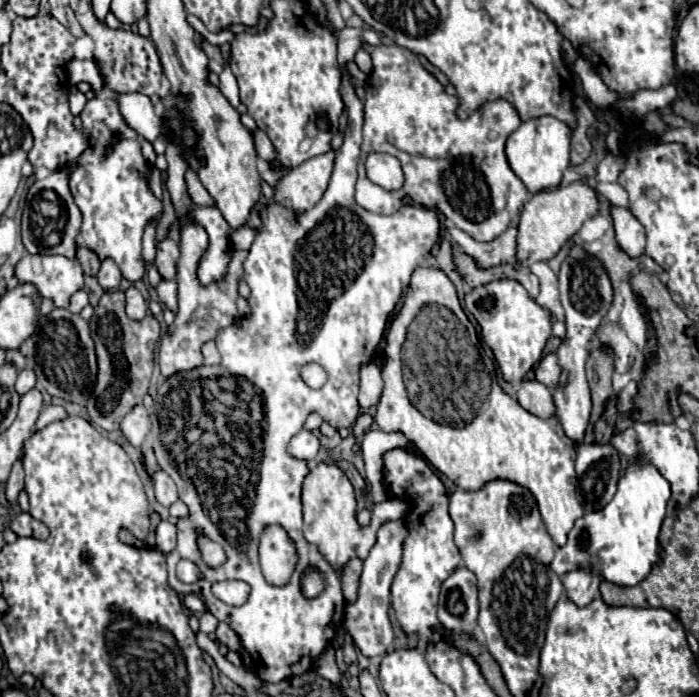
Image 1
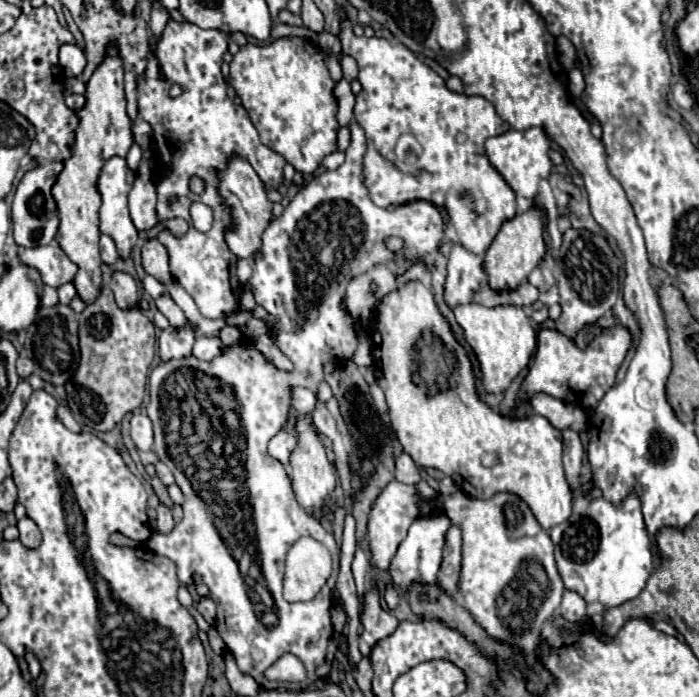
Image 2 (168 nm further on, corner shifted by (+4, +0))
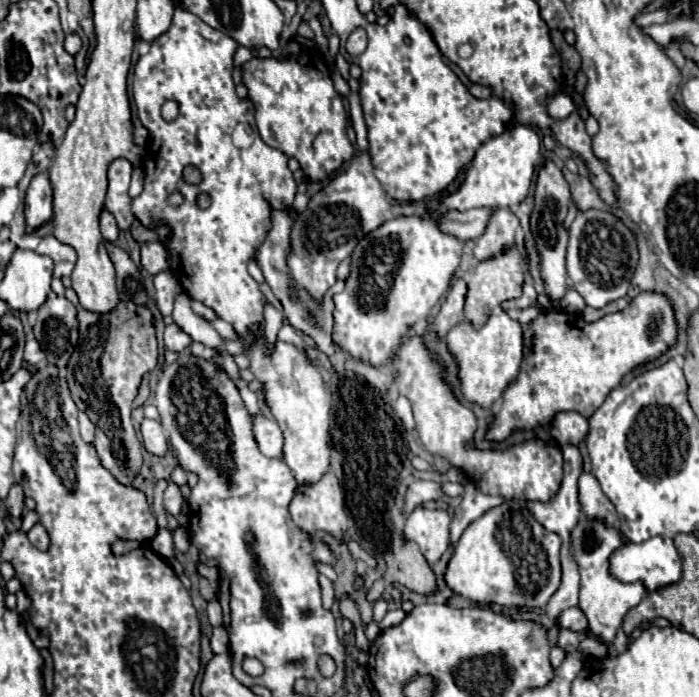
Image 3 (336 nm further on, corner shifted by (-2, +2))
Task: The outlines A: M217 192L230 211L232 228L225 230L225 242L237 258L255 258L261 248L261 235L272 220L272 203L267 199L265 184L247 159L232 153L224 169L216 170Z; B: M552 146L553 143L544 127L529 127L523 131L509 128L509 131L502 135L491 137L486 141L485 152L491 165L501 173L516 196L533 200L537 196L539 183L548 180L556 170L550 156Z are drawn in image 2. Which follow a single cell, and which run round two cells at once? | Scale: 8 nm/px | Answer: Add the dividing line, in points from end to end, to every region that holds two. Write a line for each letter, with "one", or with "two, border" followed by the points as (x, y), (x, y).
A: one
B: one

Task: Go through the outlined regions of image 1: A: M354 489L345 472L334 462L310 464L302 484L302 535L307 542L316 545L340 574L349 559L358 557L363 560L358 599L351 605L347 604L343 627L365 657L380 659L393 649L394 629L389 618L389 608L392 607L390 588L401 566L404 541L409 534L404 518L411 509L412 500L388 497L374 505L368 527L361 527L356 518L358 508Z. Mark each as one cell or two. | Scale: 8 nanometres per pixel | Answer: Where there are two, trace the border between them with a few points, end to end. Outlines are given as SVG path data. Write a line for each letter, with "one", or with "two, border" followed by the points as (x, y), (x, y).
A: two, border (403, 518), (387, 519), (376, 530), (374, 542), (363, 561)

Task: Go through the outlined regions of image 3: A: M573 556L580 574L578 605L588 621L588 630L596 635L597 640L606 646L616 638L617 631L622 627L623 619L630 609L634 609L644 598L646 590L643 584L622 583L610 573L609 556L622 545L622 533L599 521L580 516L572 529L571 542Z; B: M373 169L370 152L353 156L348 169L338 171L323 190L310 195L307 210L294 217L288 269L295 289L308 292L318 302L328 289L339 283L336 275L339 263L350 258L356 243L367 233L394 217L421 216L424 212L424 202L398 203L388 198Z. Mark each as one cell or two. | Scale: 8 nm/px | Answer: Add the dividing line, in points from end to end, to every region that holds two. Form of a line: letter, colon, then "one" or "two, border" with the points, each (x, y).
A: one
B: one

